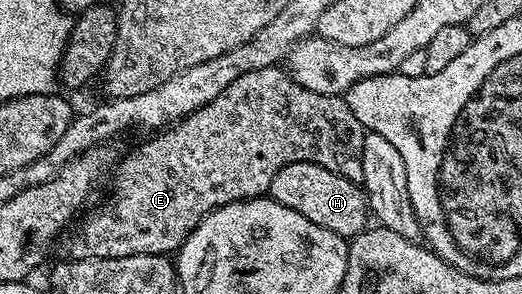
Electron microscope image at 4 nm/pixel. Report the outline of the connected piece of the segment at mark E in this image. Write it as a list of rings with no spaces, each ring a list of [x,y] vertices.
[[[281,65],[244,72],[244,76],[232,80],[216,100],[192,112],[173,128],[147,137],[150,139],[140,143],[131,154],[123,158],[121,155],[112,171],[114,195],[103,206],[95,205],[85,215],[87,218],[83,220],[79,234],[67,233],[61,239],[60,250],[62,246],[67,259],[173,255],[216,208],[263,197],[269,191],[272,176],[288,164],[320,164],[320,168],[328,168],[328,172],[336,172],[336,176],[344,180],[361,183],[364,176],[363,133],[360,120],[352,116],[352,108],[348,108],[345,97],[308,92],[308,88],[296,84],[290,71]]]

